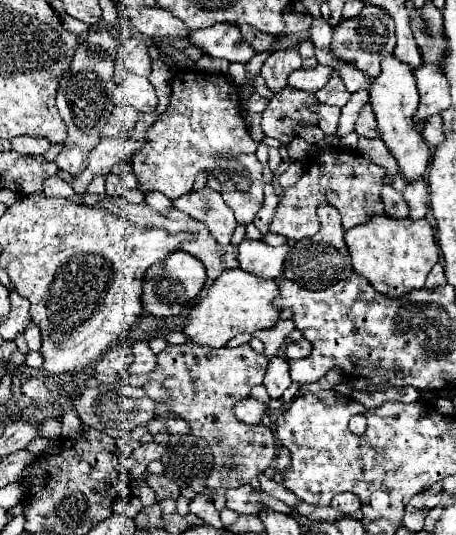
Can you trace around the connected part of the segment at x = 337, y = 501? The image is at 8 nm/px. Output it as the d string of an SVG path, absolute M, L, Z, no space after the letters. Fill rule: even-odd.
M341 492L341 494L337 494L337 496L331 500L331 506L337 508L337 510L341 510L341 512L345 512L345 514L351 514L351 512L355 512L355 510L361 508L359 498L357 498L355 494L351 494L351 492Z

